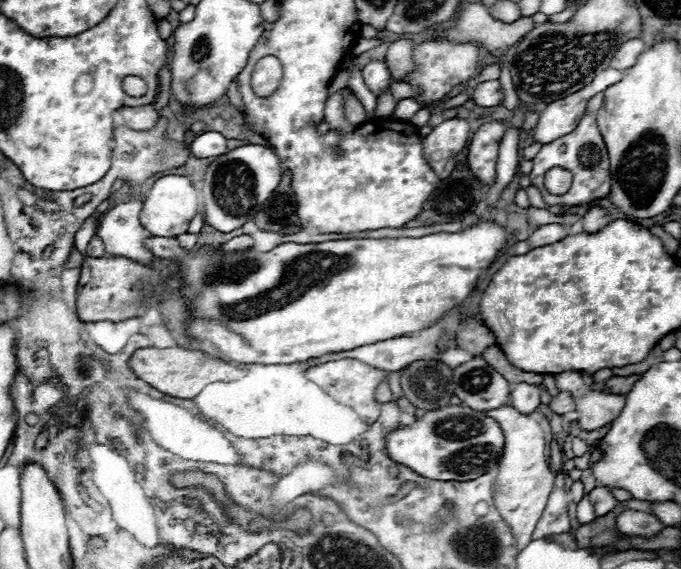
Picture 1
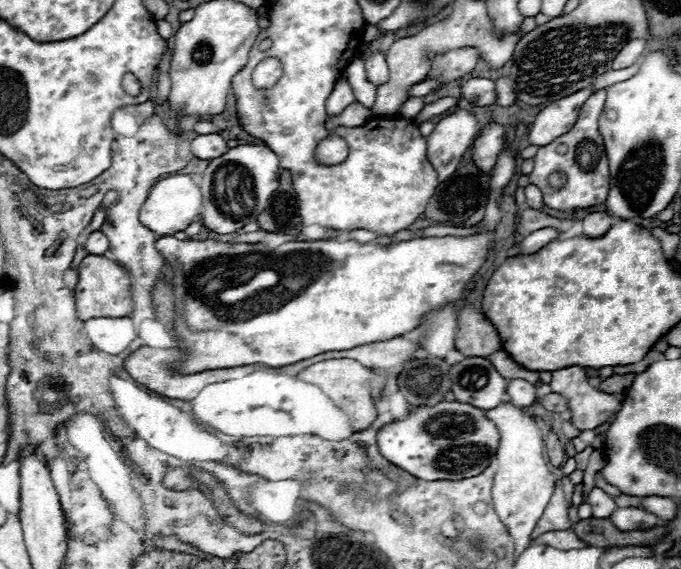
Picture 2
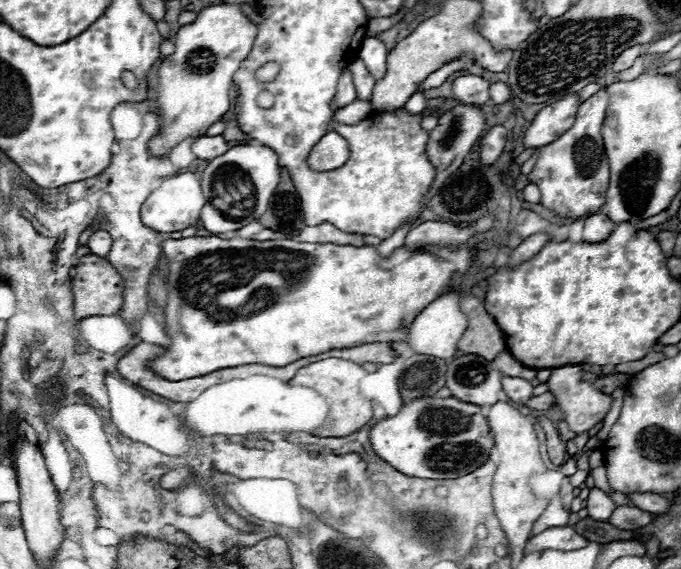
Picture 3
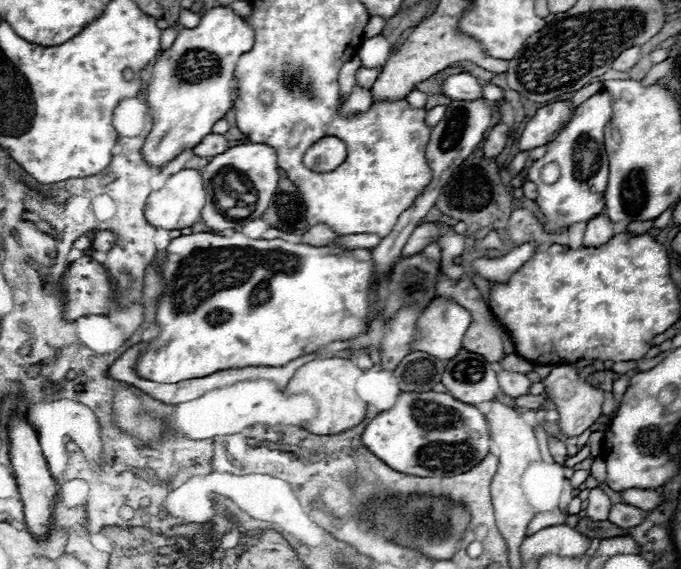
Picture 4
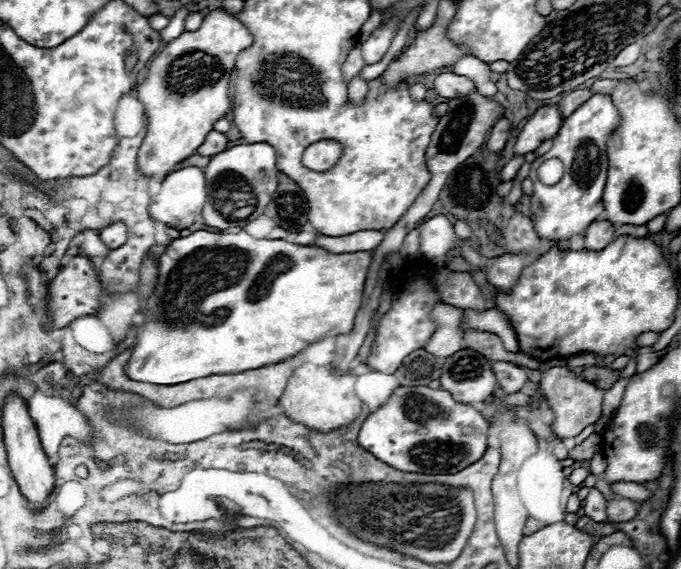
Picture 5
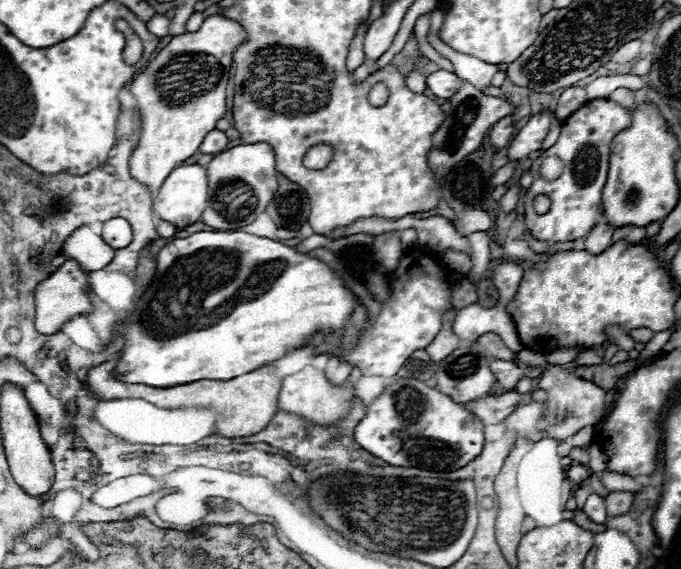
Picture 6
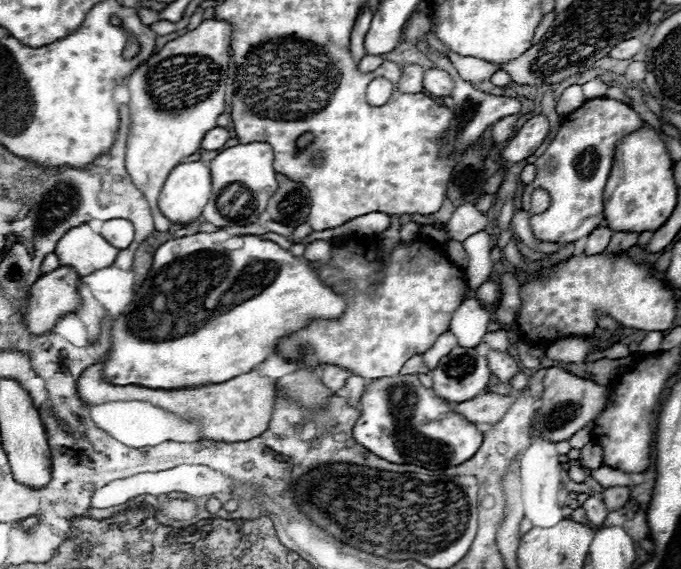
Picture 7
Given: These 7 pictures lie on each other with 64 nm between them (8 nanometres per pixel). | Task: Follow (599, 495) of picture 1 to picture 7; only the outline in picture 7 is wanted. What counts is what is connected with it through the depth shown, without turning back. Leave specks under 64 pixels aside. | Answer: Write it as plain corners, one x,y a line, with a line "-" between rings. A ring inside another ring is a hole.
596,494
596,496
590,496
584,504
582,504
582,508
586,510
586,516
588,516
588,522
590,524
594,524
594,526
600,526
600,524
604,524
604,520
606,520
606,516
608,516
608,510
606,510
606,506
604,506
604,502
602,502
602,498

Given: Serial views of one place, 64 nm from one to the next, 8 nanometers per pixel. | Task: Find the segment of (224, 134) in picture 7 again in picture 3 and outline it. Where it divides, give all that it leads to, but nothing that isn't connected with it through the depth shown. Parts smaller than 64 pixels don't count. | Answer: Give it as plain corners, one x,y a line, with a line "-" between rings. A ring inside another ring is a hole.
198,136
192,142
192,152
200,160
212,160
212,158
224,154
224,150
228,150
228,146
222,136

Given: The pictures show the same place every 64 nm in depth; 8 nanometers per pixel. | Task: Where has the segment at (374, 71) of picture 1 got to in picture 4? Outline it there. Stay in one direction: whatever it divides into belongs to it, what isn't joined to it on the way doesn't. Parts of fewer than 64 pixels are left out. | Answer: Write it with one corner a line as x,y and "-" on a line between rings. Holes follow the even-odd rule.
384,36
362,40
362,46
358,50
362,66
376,68
376,70
382,70
384,62
388,60
388,54
392,54
392,46

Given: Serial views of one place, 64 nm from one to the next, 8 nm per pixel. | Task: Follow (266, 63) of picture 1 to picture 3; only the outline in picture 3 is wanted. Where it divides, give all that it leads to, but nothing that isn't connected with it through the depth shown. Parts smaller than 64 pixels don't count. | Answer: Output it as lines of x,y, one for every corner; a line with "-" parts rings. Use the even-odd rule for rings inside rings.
268,62
256,70
256,80
258,82
272,82
278,76
278,72
280,72
280,64

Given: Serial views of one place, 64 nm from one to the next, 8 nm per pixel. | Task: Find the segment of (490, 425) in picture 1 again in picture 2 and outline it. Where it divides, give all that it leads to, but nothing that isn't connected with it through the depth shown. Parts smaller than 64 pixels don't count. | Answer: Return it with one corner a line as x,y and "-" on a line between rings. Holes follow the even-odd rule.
440,402
436,406
418,406
406,420
396,420
378,432
380,454
424,480
472,478
478,476
494,458
500,442
500,432
482,410
464,406
462,402

